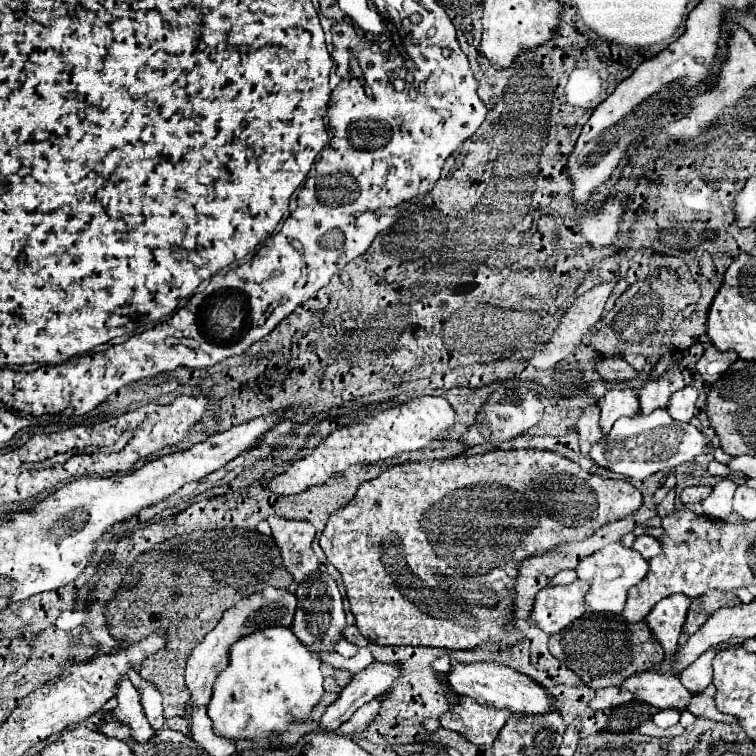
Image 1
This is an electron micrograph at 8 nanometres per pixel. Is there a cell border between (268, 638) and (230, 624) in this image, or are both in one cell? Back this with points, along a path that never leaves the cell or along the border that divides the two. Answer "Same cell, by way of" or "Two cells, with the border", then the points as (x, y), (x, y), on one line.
Two cells, with the border (209, 701), (213, 696), (213, 687), (217, 682), (218, 676), (229, 666), (230, 648), (239, 639), (269, 627), (290, 627)

